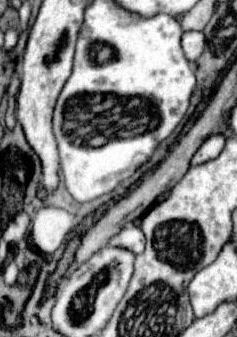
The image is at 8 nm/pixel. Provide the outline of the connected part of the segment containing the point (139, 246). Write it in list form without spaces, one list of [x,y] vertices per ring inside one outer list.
[[[129,223],[123,227],[121,233],[117,233],[113,239],[111,239],[111,245],[117,245],[117,247],[125,247],[133,253],[141,253],[145,251],[145,235],[141,231],[141,227]]]

